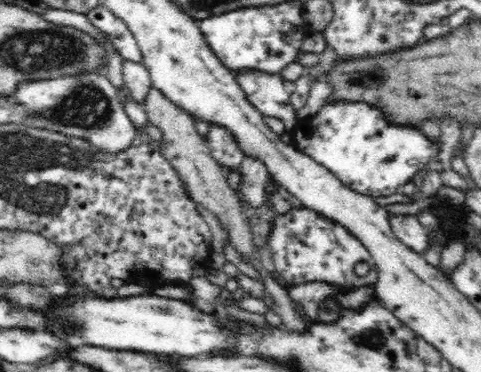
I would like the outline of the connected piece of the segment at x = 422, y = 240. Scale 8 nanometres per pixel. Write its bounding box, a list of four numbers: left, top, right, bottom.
[390,214,429,254]

